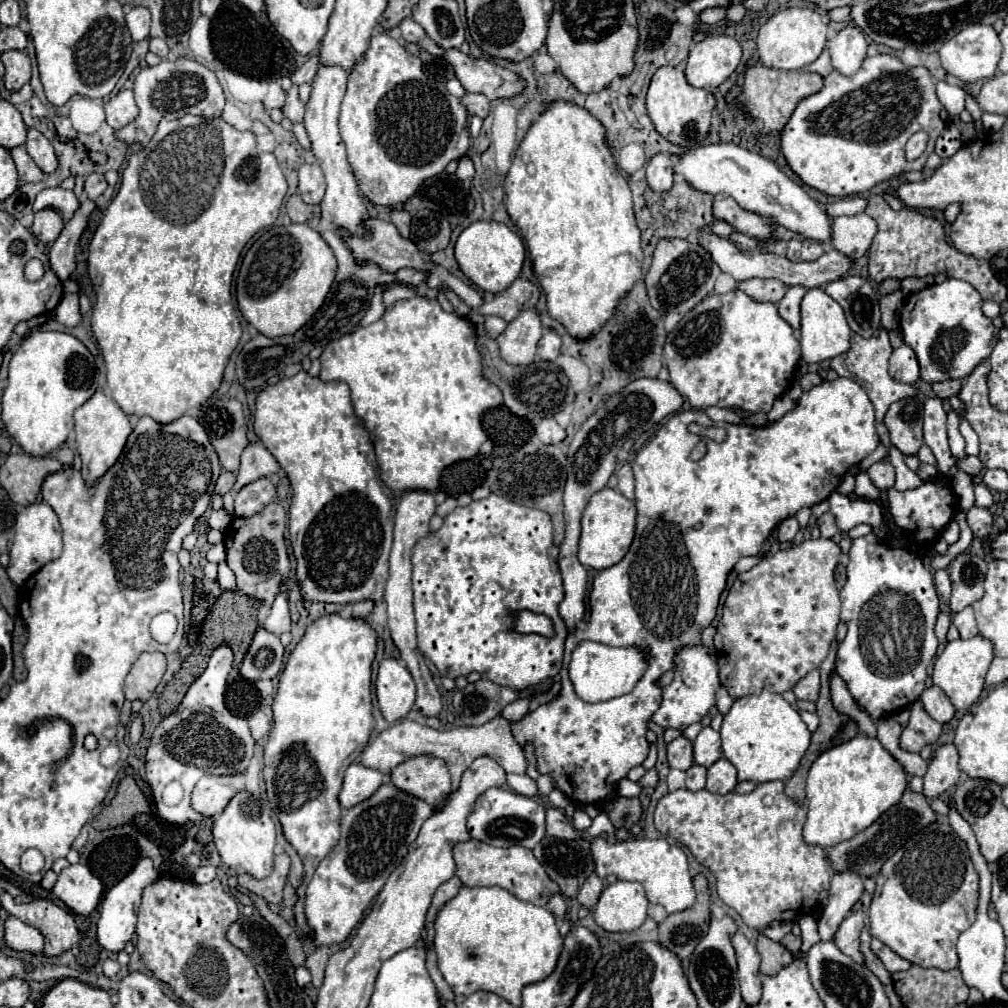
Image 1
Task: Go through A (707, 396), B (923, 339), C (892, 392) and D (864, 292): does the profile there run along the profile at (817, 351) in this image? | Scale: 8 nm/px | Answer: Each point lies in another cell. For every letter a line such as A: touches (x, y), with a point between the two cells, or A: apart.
A: touches (799, 344)
B: apart
C: touches (847, 350)
D: touches (841, 308)

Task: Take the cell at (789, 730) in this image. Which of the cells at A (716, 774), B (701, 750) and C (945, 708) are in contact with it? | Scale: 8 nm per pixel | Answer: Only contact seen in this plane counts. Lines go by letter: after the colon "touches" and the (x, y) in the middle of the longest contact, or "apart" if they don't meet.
A: touches (733, 765)
B: touches (720, 743)
C: apart

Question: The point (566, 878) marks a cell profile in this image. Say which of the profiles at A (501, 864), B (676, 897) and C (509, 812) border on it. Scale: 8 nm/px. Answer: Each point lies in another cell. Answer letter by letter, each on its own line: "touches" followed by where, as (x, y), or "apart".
A: touches (545, 870)
B: touches (592, 857)
C: touches (539, 841)

